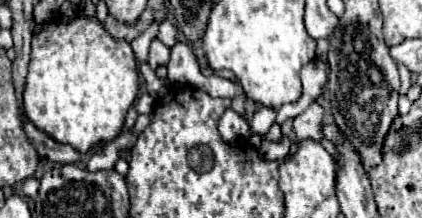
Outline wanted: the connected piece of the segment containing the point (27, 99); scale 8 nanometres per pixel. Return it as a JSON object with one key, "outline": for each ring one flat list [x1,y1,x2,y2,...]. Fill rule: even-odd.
{"outline":[[78,16,70,24,62,24,54,18,32,38,24,90,24,112,38,130,46,132,60,144,68,144,78,152,88,152,94,148,94,144,116,140,116,136,120,136,124,130,124,118,138,94,138,88,140,72,130,44,124,40,114,40,96,18,86,20]]}

